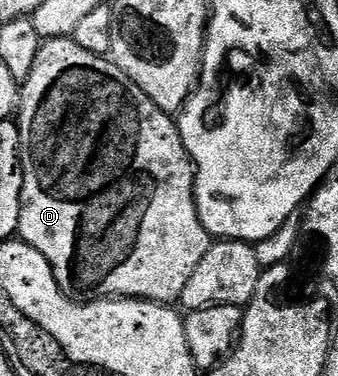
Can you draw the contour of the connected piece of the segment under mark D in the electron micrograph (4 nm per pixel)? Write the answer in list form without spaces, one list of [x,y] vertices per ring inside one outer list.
[[[67,36],[54,37],[41,44],[28,76],[22,81],[18,124],[24,163],[18,237],[30,247],[34,247],[34,251],[38,251],[42,259],[46,259],[46,263],[50,263],[50,271],[54,271],[54,279],[60,290],[70,298],[84,301],[143,299],[161,303],[179,302],[190,275],[194,275],[198,263],[202,263],[202,255],[206,255],[214,241],[208,236],[206,227],[202,227],[196,214],[196,166],[182,143],[177,122],[163,109],[158,108],[143,91],[125,80],[114,68],[111,60],[105,59],[99,53],[86,51],[86,47],[78,47],[78,43],[73,41],[71,36]]]

